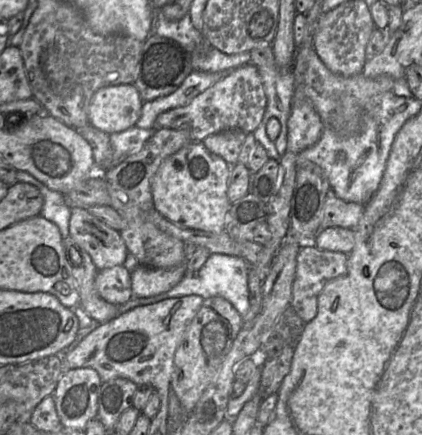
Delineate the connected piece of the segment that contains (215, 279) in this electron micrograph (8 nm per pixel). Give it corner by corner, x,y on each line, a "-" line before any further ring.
212,253
198,271
186,273
183,279
169,291
147,298
133,296
128,302
118,306
119,314
123,314
137,306
150,305
168,298
194,294
200,295
204,299
214,296
225,298
235,307
238,313
243,316
248,312
250,307
248,287
249,267
250,265
241,257

